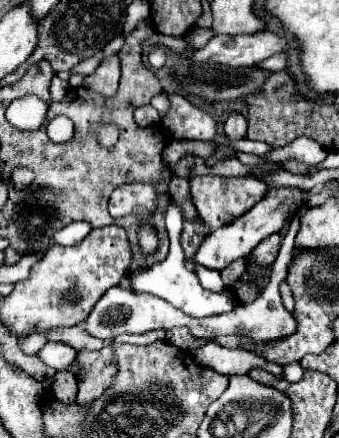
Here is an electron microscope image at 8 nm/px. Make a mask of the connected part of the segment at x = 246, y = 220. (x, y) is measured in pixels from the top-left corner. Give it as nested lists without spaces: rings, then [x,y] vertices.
[[[273,188],[273,190],[269,190],[269,194],[259,204],[255,204],[247,214],[243,214],[243,218],[237,218],[231,224],[209,232],[205,236],[205,240],[201,242],[199,250],[195,252],[195,256],[191,258],[191,264],[193,266],[205,266],[209,270],[223,270],[233,260],[245,258],[247,254],[251,254],[251,250],[263,238],[267,238],[267,236],[271,236],[275,232],[281,232],[281,226],[285,222],[289,222],[289,218],[293,216],[293,212],[301,204],[299,194],[303,194],[303,192],[297,190],[297,188]]]

